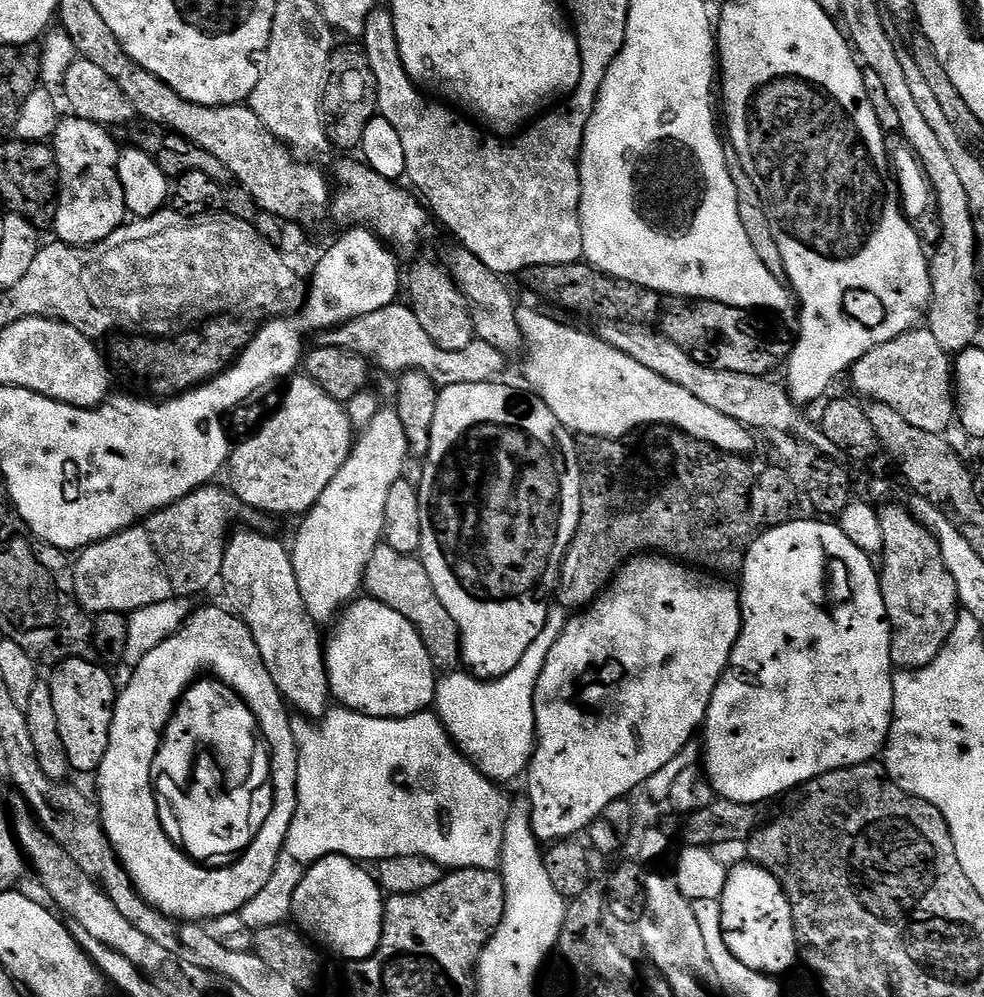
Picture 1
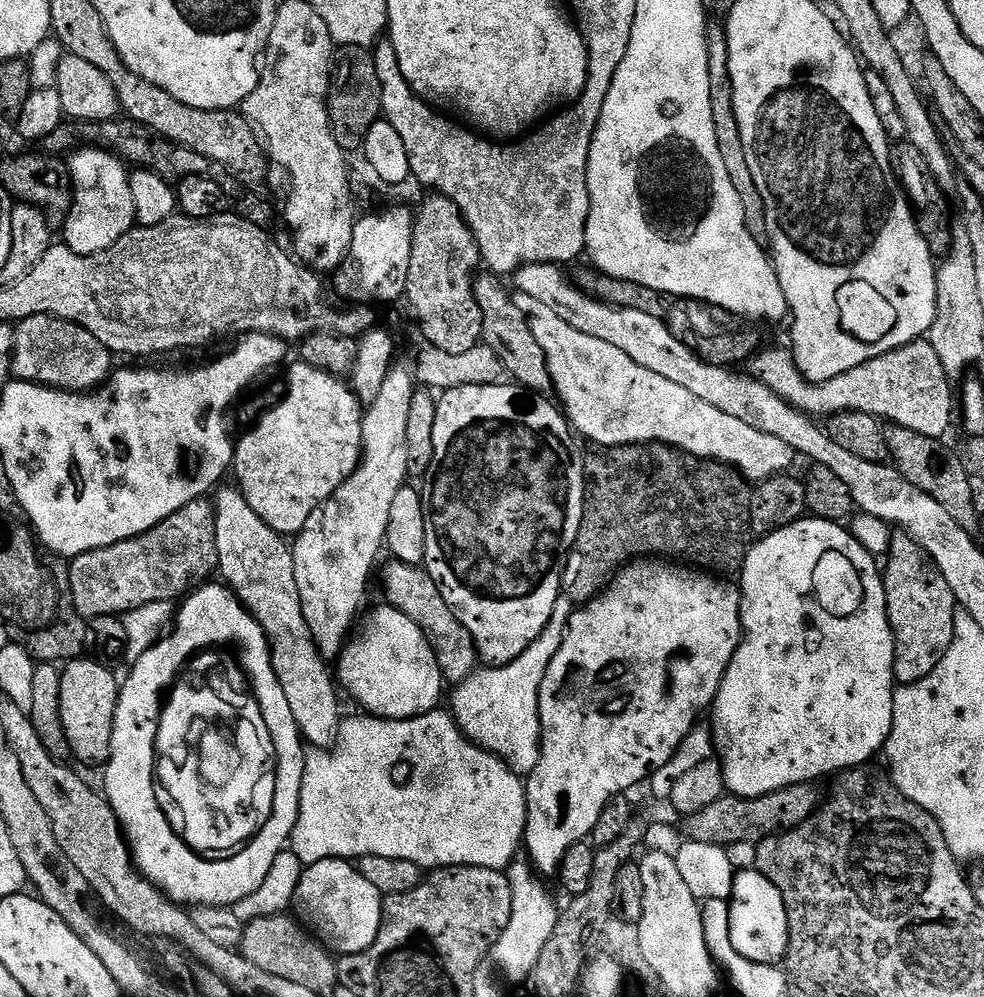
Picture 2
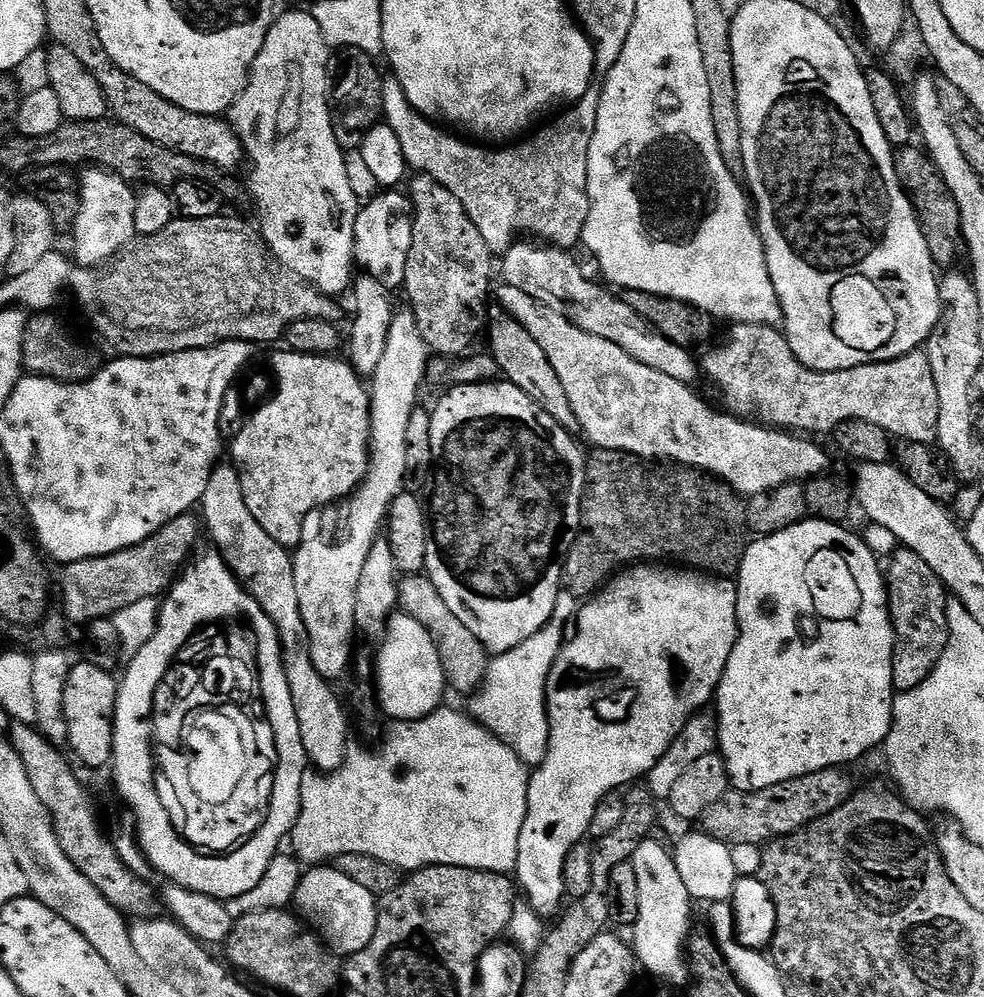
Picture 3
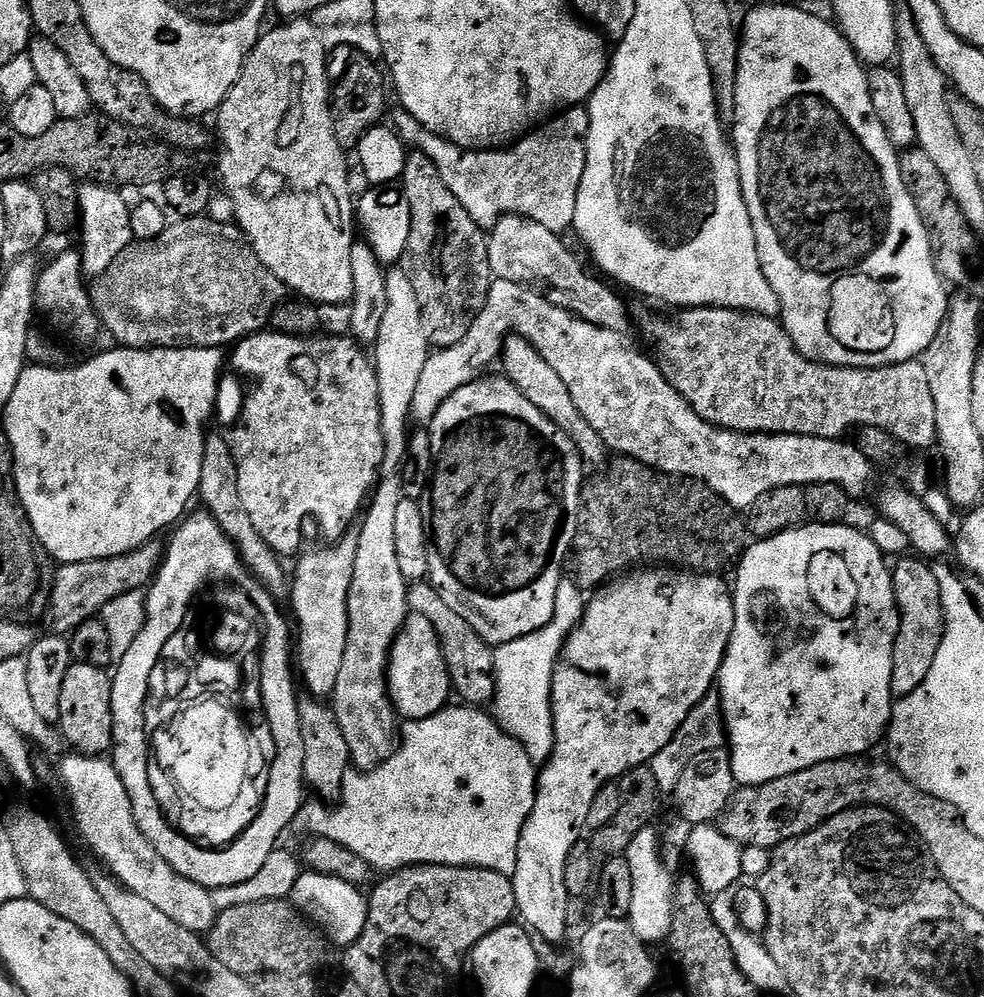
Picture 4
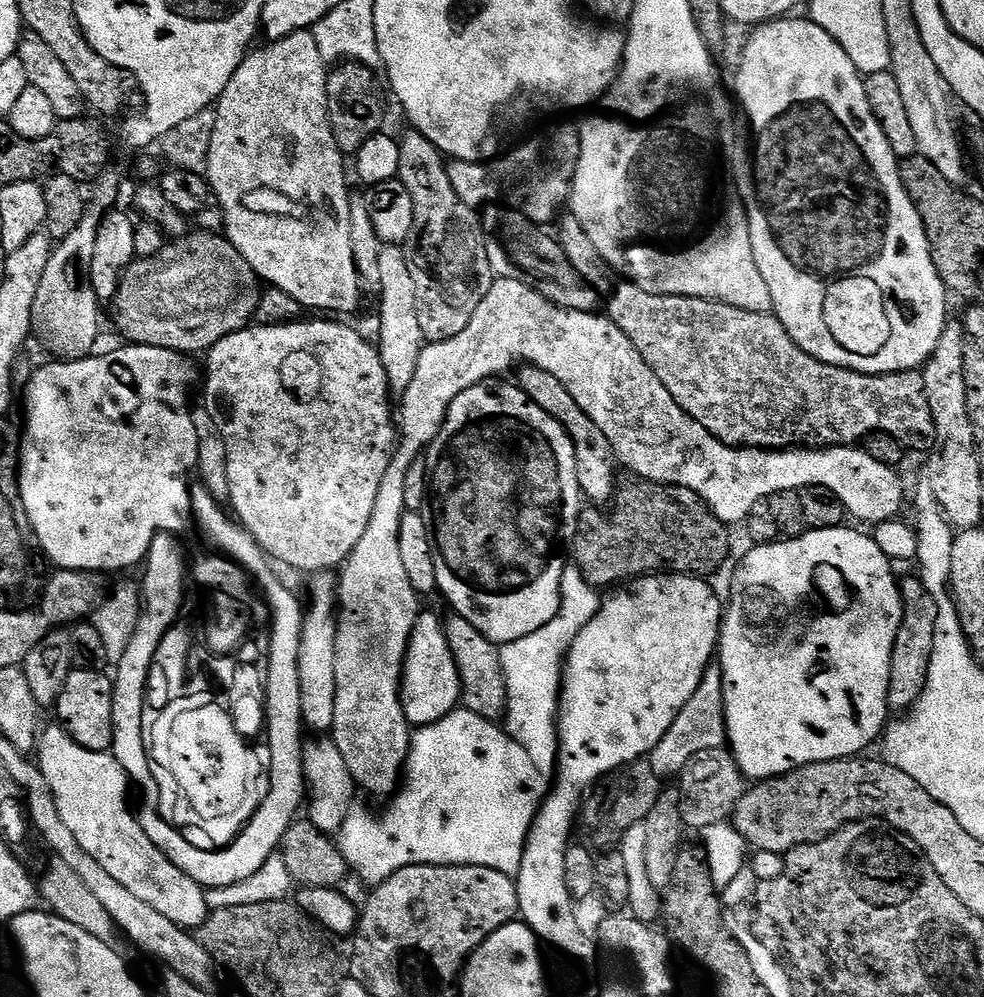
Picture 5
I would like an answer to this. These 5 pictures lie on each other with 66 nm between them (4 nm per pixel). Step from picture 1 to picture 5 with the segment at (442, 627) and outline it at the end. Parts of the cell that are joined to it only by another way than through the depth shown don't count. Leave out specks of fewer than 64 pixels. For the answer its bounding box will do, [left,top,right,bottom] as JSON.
[444,614,508,721]

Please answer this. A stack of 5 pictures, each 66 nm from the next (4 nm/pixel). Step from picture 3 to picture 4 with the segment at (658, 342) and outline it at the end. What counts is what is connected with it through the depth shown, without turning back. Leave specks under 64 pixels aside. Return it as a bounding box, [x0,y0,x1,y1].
[488,216,628,334]

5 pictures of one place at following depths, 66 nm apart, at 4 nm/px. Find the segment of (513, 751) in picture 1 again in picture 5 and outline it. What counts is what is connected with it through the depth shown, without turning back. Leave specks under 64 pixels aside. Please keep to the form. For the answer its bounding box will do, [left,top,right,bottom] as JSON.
[500,566,602,778]

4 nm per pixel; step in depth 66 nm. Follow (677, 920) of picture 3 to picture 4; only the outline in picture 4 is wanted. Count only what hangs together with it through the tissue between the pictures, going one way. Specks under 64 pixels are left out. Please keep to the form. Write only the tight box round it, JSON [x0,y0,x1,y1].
[626,827,676,946]

